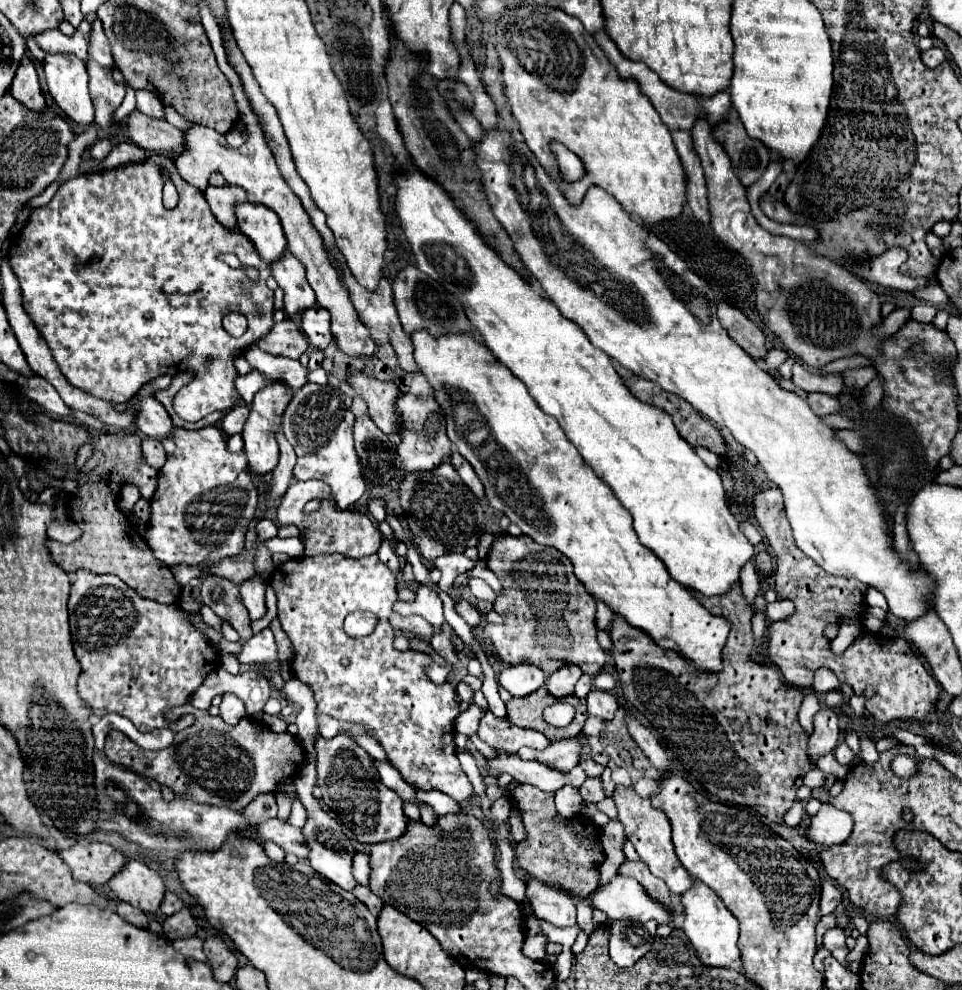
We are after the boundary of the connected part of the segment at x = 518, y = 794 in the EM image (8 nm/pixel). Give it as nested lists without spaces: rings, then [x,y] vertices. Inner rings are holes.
[[[519,785],[513,793],[513,803],[525,813],[523,821],[529,823],[527,839],[514,847],[517,865],[543,883],[561,885],[575,895],[589,895],[599,885],[599,867],[605,859],[599,829],[583,815],[577,815],[569,827],[555,825],[553,793],[541,793],[537,787]]]

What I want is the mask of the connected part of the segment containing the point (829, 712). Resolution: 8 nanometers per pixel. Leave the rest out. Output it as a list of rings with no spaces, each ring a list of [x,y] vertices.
[[[821,707],[815,715],[815,733],[808,740],[811,764],[816,764],[820,756],[832,752],[839,739],[839,721],[833,709]]]

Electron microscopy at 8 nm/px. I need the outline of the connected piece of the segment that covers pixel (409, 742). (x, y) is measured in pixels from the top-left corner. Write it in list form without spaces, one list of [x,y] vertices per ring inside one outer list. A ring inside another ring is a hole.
[[[331,553],[331,555],[315,555],[315,557],[303,557],[303,559],[289,559],[287,563],[275,567],[275,571],[271,573],[271,587],[277,595],[277,611],[279,611],[279,621],[281,621],[281,627],[283,631],[287,633],[287,637],[291,639],[293,643],[293,659],[291,659],[291,673],[295,679],[303,681],[305,685],[309,685],[315,693],[315,701],[317,701],[317,713],[327,713],[331,717],[337,717],[337,719],[343,719],[343,721],[353,721],[353,723],[361,723],[365,725],[367,729],[371,729],[377,737],[377,741],[381,743],[381,747],[385,749],[387,753],[387,759],[389,763],[403,775],[403,779],[419,789],[439,789],[447,795],[451,795],[453,799],[457,801],[463,801],[467,797],[473,795],[473,787],[471,787],[471,781],[469,777],[463,773],[461,765],[459,765],[459,759],[457,759],[457,753],[455,753],[455,743],[453,743],[453,735],[455,735],[455,729],[453,729],[453,723],[455,723],[455,717],[459,715],[459,705],[455,701],[455,687],[449,683],[449,689],[443,685],[443,687],[437,687],[433,685],[433,681],[429,679],[425,667],[429,667],[433,663],[431,655],[427,653],[421,653],[421,651],[397,651],[393,647],[393,639],[395,639],[395,633],[389,625],[389,615],[393,611],[393,605],[397,601],[397,579],[391,575],[391,571],[379,561],[377,555],[369,555],[369,557],[361,557],[361,559],[353,559],[353,557],[345,557],[345,555],[339,555],[339,553]],[[353,611],[371,611],[377,615],[377,625],[375,625],[375,631],[367,637],[359,637],[359,639],[353,639],[349,637],[345,631],[343,631],[343,619],[353,613]],[[343,659],[349,659],[349,665],[343,665],[341,661]]]

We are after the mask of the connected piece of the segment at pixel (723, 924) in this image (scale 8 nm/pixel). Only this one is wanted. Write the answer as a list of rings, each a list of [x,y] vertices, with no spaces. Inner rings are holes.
[[[695,881],[693,887],[681,895],[681,903],[683,903],[683,915],[685,915],[683,931],[693,943],[701,963],[709,967],[733,967],[735,963],[739,963],[741,961],[741,953],[737,947],[739,921],[737,917],[733,917],[733,913],[729,913],[729,909],[723,905],[717,893],[707,885]]]

